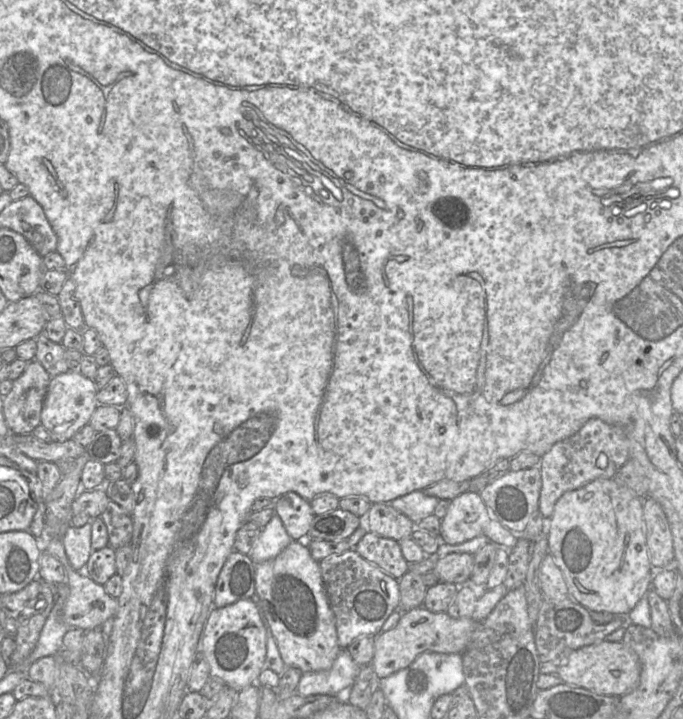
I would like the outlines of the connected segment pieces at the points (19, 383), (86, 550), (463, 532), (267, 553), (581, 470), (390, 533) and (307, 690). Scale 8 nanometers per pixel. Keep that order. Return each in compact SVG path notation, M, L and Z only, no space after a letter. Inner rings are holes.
M33 359L22 375L13 381L10 393L3 398L3 414L12 434L26 435L41 424L41 412L50 383L50 375Z
M90 518L88 523L81 527L75 527L71 524L62 536L67 558L71 568L75 571L84 571L93 552L91 532L94 519L96 518Z
M466 491L450 501L447 513L441 520L440 541L449 545L456 545L478 536L486 536L490 542L508 550L516 545L519 537L518 534L512 533L492 515L480 493Z
M274 514L267 525L262 528L261 534L254 542L248 554L254 564L275 558L293 539L287 533L278 514Z
M592 418L574 435L555 443L540 460L541 491L539 511L549 520L557 500L566 492L582 488L596 479L612 479L616 472L630 459L630 442L626 429ZM600 454L608 459L606 468L597 465Z
M373 503L365 518L365 526L379 536L400 541L410 537L415 524L390 503Z
M341 649L330 669L303 673L297 693L301 696L321 694L344 697L354 683L360 668L361 666L353 661L350 654Z

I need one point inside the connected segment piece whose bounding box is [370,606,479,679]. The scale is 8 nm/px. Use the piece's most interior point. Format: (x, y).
(419, 630)

